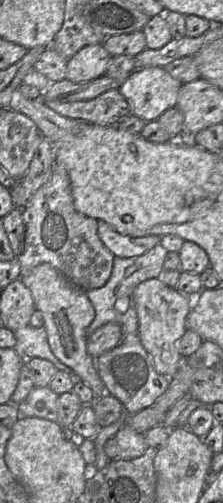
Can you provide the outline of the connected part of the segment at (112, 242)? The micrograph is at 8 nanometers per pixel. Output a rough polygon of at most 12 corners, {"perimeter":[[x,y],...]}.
{"perimeter":[[97,221],[100,240],[116,257],[138,257],[162,236],[130,237]]}

